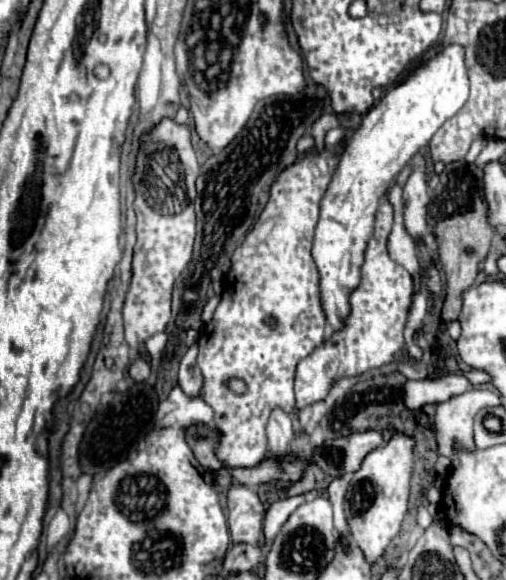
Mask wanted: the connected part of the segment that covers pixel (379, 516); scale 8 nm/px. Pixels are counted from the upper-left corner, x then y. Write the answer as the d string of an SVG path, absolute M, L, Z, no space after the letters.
M396 434L378 450L372 450L358 472L352 474L350 486L344 498L344 512L350 526L352 542L362 550L366 562L374 564L384 558L390 540L398 534L400 522L406 514L410 492L410 468L412 468L414 440Z

